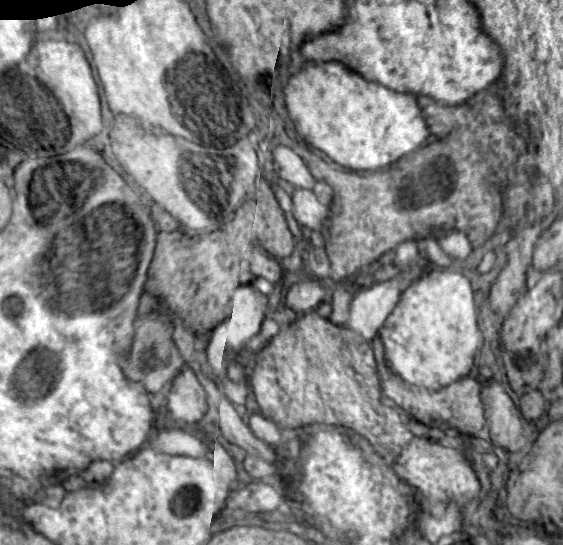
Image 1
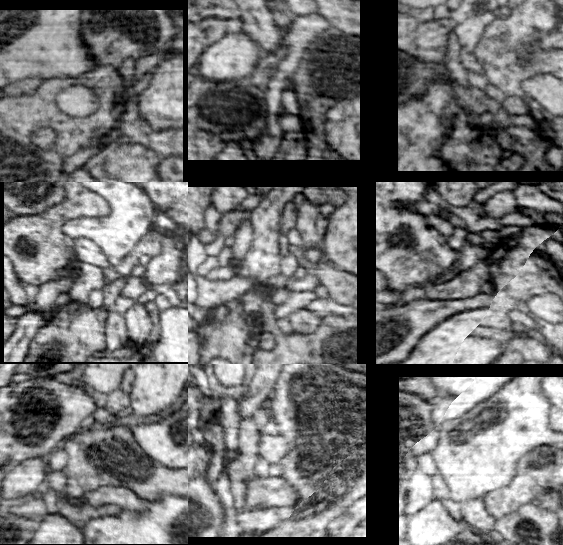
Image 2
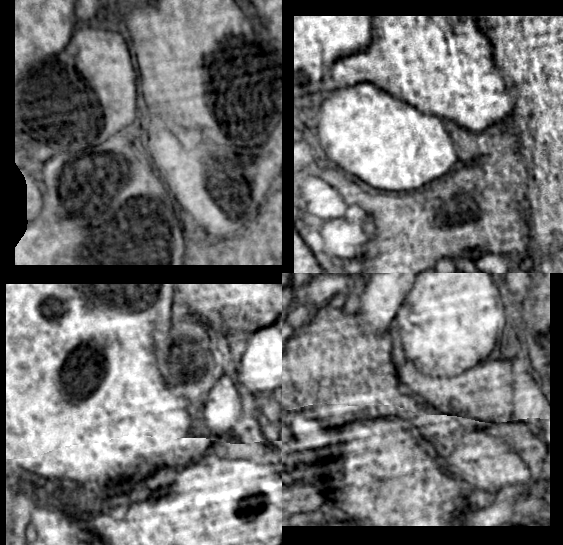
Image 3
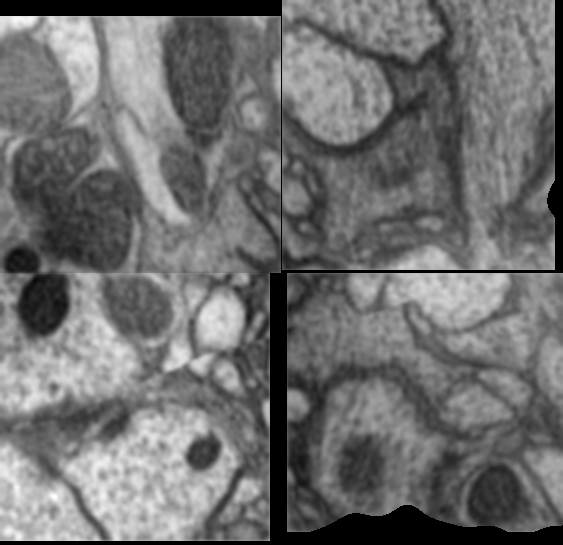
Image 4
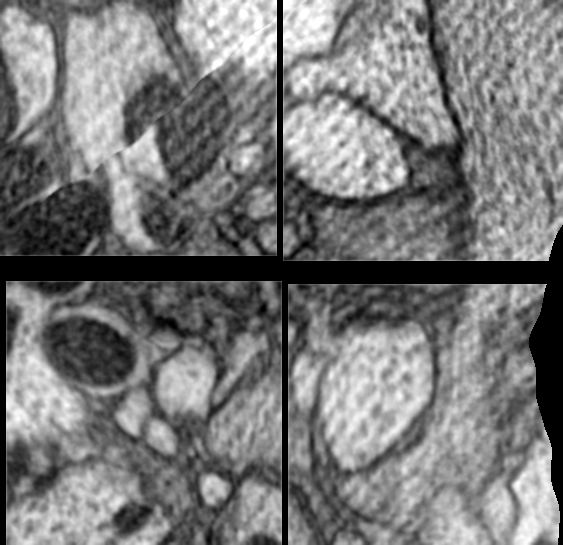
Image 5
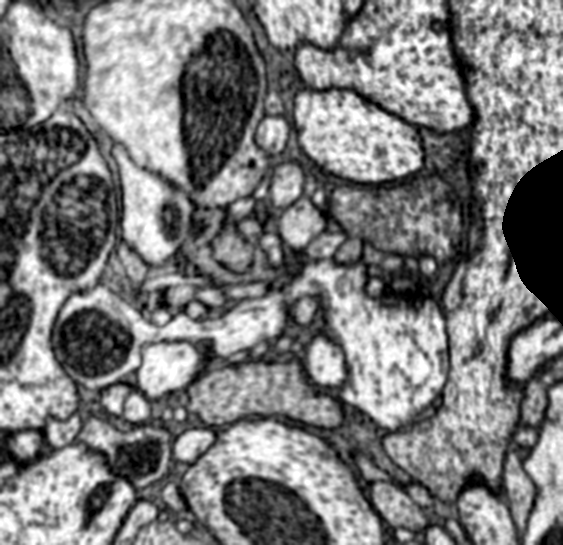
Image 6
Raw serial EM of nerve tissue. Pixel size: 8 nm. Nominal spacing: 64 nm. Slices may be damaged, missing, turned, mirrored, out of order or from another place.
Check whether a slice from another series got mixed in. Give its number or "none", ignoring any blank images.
2

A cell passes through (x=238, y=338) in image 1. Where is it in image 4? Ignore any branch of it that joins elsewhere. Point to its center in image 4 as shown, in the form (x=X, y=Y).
(x=221, y=323)

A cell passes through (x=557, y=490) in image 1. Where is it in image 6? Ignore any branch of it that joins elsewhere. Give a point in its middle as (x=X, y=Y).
(x=519, y=488)

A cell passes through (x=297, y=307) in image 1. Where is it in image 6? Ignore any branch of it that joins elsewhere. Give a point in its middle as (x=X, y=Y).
(x=305, y=309)

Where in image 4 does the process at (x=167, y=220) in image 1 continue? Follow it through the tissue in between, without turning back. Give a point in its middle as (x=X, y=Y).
(x=153, y=222)

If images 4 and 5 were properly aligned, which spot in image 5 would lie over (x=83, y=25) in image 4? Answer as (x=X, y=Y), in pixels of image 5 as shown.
(x=42, y=32)

